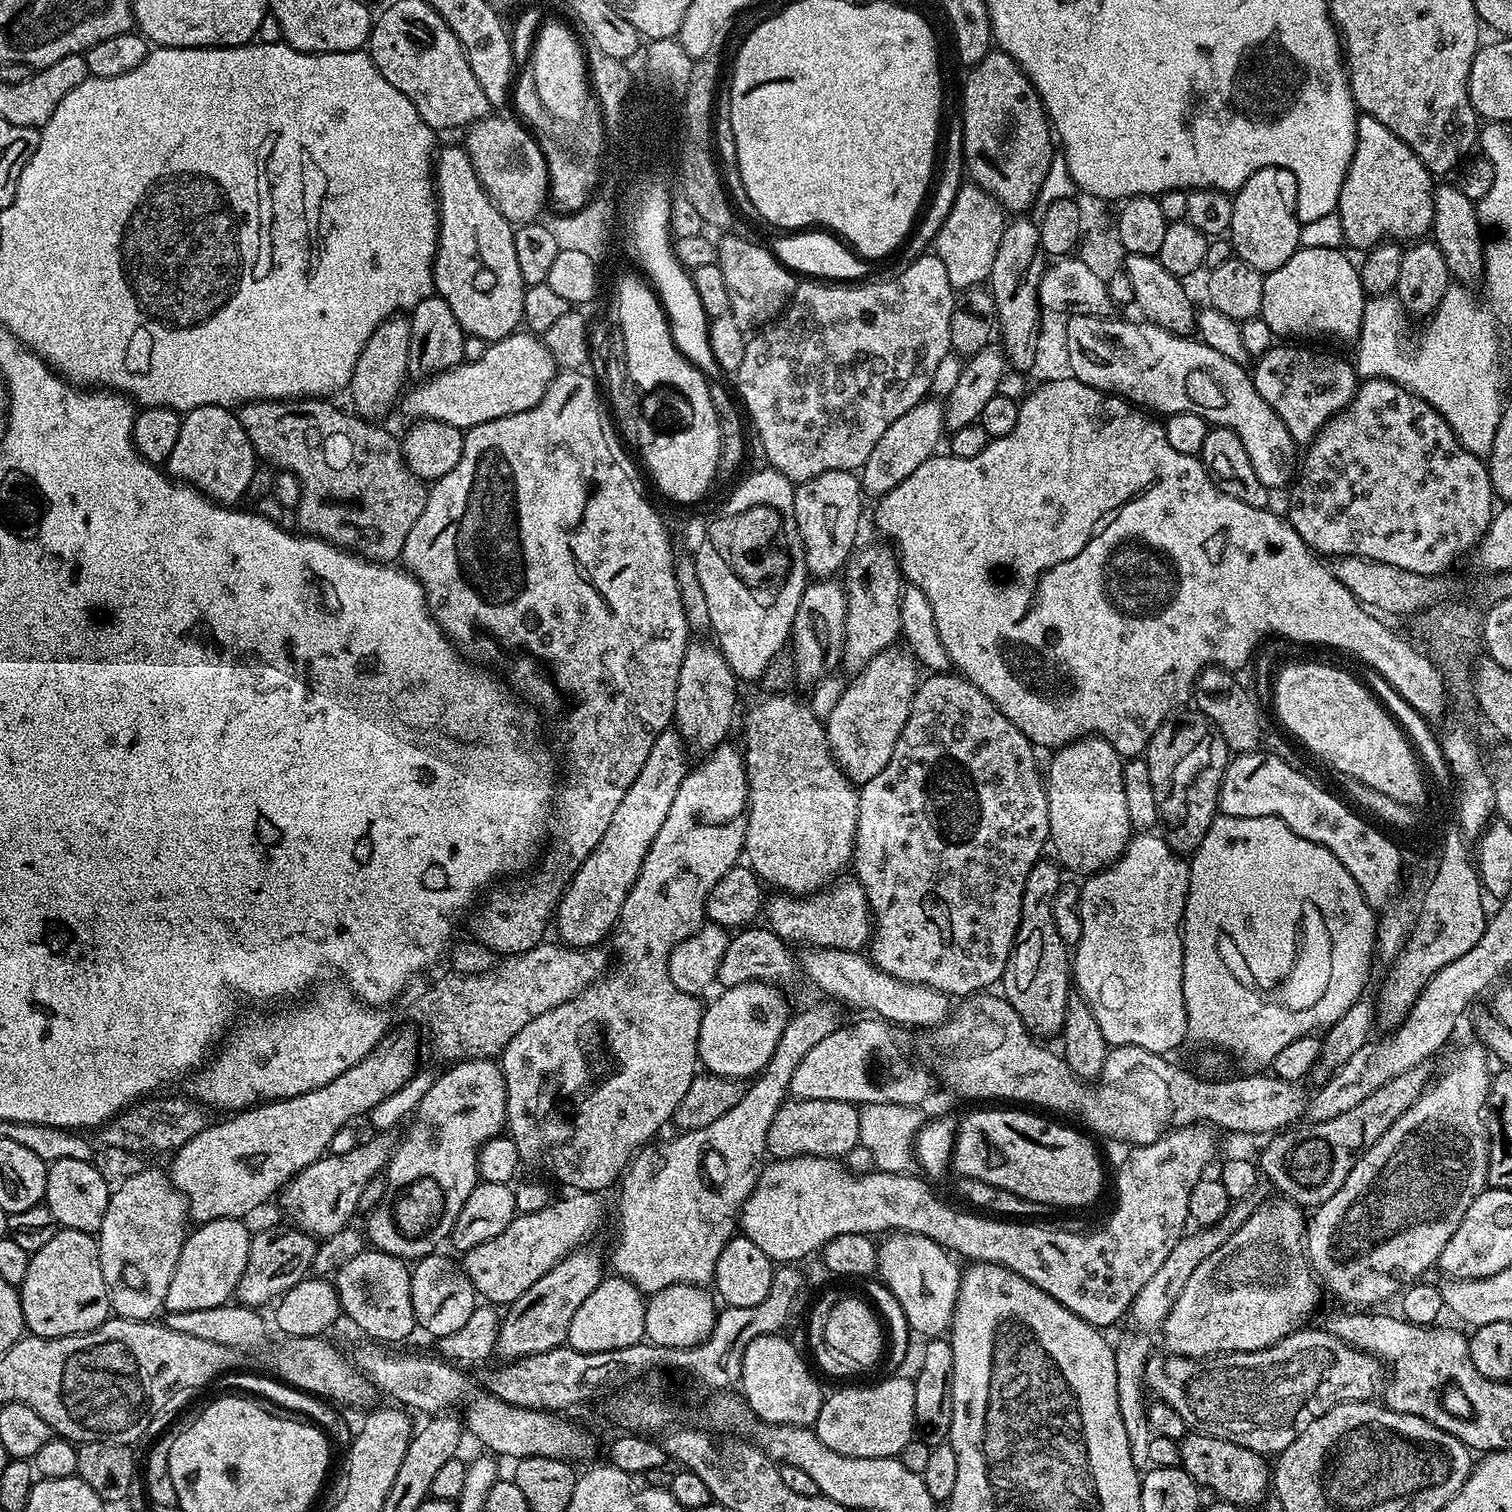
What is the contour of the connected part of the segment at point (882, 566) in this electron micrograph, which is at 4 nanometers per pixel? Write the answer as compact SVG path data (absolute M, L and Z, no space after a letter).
M872 544L869 548L862 548L849 559L846 565L848 605L846 606L842 664L853 670L866 667L878 653L889 651L895 645L892 643L901 639L902 573L897 553L884 544Z

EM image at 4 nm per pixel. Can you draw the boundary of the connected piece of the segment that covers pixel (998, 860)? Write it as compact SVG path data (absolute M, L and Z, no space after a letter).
M951 671L928 674L917 683L916 693L910 706L910 718L906 718L906 726L902 726L902 734L898 738L898 746L894 746L894 754L890 754L890 762L874 774L859 789L858 826L856 827L856 849L852 851L854 875L866 890L868 904L872 907L874 931L870 937L870 960L886 974L908 983L925 984L936 991L947 993L949 997L967 998L973 994L983 993L991 984L1001 983L1006 962L1012 953L1012 943L1016 932L1020 929L1020 911L1022 910L1022 890L1026 886L1026 878L1030 870L1041 859L1040 852L1049 843L1048 831L1048 793L1045 781L1036 773L1037 749L998 710L978 686L971 684L959 674Z

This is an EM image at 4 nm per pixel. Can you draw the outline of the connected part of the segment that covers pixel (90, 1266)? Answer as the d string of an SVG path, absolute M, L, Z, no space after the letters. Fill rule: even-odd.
M60 1228L42 1250L29 1255L26 1278L22 1278L18 1291L25 1329L34 1336L77 1336L94 1331L110 1318L97 1237L90 1232Z

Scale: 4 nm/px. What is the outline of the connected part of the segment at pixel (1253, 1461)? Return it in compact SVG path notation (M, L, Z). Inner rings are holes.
M1200 1430L1191 1434L1193 1436L1179 1441L1180 1463L1197 1486L1204 1490L1209 1488L1217 1501L1237 1504L1242 1510L1263 1502L1264 1495L1270 1492L1270 1464L1261 1453Z

